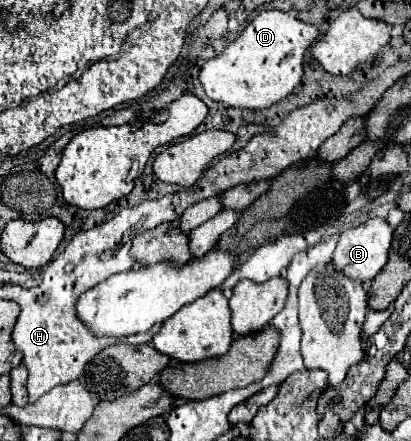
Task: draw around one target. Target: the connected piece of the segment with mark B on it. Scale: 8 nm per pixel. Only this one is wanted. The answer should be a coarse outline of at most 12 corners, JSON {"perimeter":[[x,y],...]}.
{"perimeter":[[383,218],[345,230],[335,270],[373,280],[387,264],[393,230]]}

